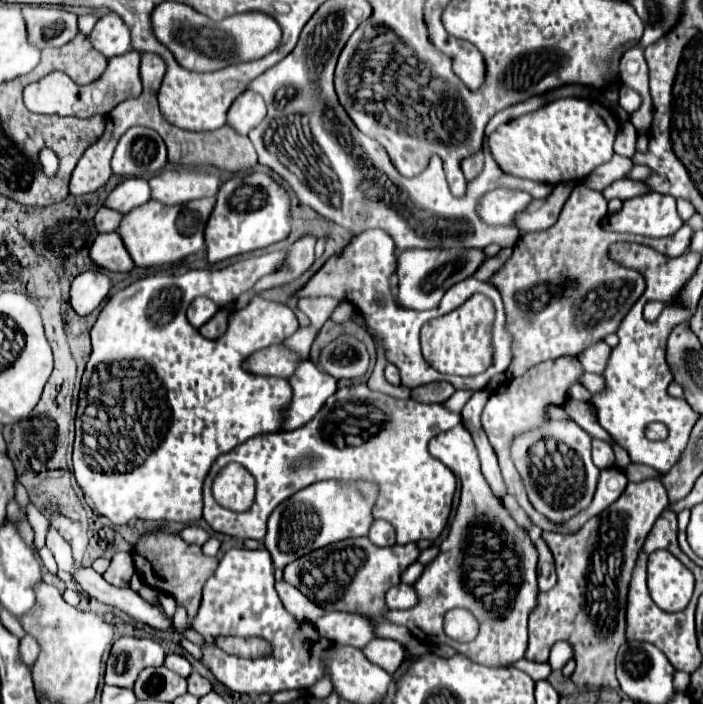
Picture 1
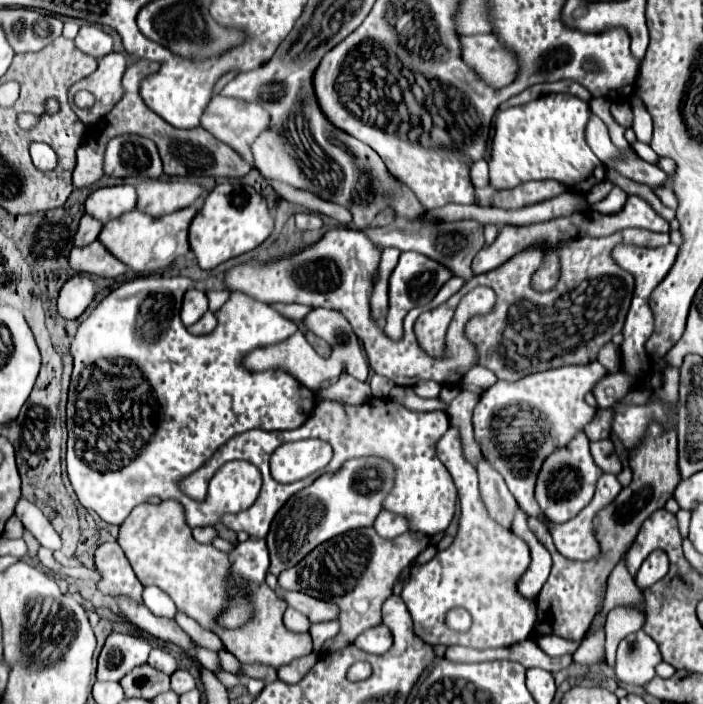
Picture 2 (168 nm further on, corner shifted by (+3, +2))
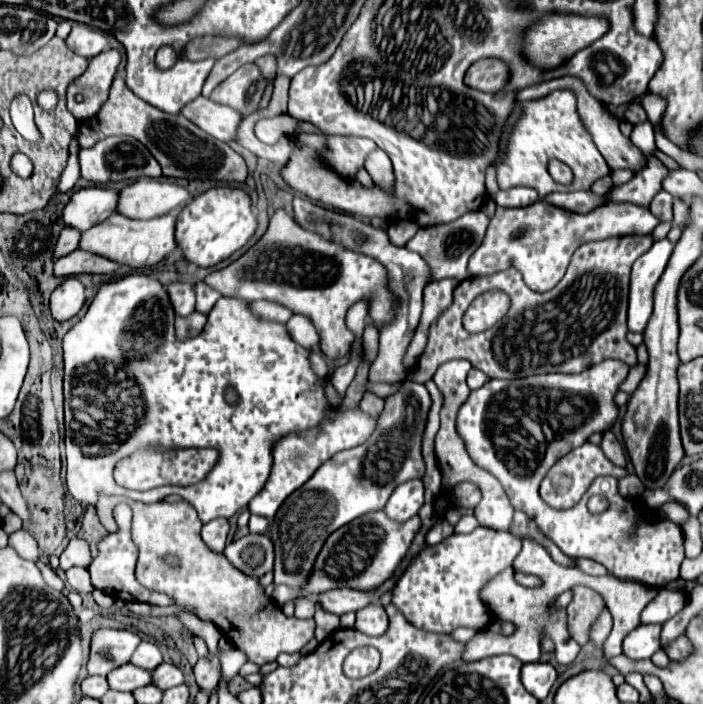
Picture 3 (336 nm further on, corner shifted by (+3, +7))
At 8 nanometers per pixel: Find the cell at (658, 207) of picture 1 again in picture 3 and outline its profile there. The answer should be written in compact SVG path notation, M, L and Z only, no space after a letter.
M545 200L533 202L525 208L497 206L483 244L469 260L469 274L471 278L489 276L515 266L523 274L523 280L531 290L547 292L563 278L573 252L581 244L591 240L605 240L611 236L649 234L657 224L659 220L649 212L649 208L641 208L635 204L605 202L589 214L575 214Z

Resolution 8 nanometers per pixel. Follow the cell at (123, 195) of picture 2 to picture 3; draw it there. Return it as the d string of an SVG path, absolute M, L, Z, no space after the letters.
M89 186L77 190L63 210L63 222L69 228L85 232L107 220L117 208L117 190L107 186Z

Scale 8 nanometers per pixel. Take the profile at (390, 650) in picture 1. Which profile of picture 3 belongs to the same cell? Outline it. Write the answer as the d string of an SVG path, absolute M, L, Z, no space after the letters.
M379 602L357 610L355 628L361 630L363 634L367 634L367 636L381 636L387 630L387 626L389 626L389 620L387 620L385 608Z

